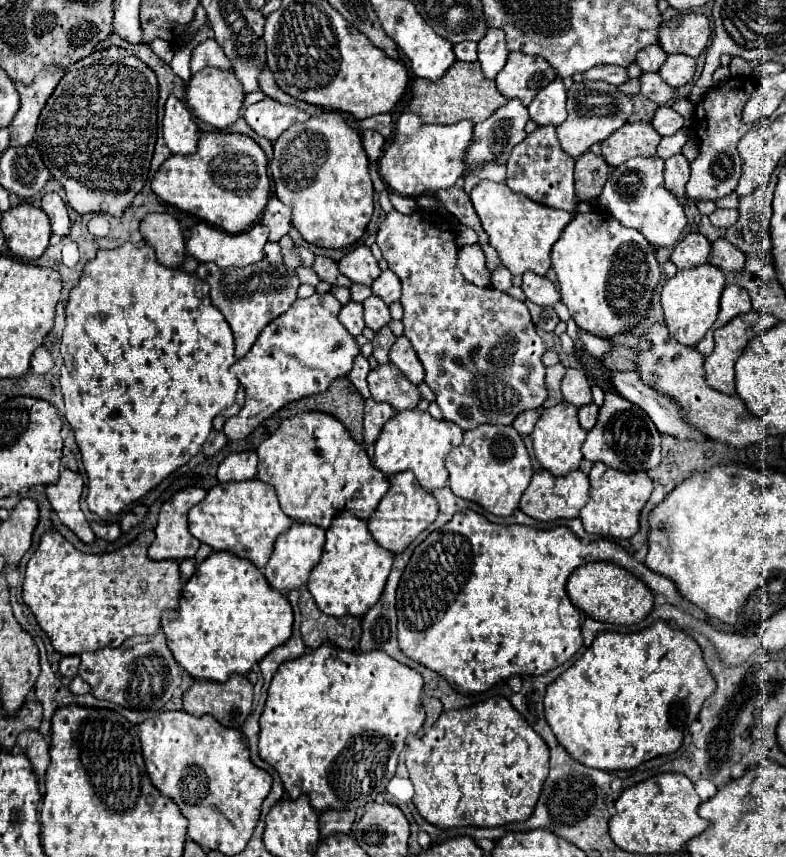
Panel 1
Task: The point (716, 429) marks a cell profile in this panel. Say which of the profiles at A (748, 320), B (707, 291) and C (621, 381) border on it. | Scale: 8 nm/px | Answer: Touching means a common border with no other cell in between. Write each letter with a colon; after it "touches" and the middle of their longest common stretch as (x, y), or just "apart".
A: touches (711, 386)
B: touches (675, 338)
C: touches (671, 400)

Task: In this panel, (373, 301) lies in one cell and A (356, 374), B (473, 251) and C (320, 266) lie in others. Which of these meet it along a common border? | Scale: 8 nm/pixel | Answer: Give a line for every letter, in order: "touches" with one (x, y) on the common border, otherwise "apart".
A: apart
B: apart
C: apart

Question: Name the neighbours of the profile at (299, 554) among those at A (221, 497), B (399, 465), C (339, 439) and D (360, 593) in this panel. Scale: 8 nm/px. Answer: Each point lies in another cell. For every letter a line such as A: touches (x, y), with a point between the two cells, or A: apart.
A: touches (273, 544)
B: apart
C: touches (309, 523)
D: touches (320, 558)

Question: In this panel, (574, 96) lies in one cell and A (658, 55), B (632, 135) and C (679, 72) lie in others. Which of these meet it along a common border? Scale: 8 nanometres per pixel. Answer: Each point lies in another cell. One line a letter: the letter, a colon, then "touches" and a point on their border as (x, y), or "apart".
A: apart
B: touches (614, 132)
C: apart

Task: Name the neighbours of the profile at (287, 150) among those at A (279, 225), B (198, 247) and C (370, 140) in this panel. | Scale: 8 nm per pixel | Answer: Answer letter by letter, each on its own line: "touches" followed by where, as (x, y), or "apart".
A: touches (286, 205)
B: apart
C: touches (363, 147)

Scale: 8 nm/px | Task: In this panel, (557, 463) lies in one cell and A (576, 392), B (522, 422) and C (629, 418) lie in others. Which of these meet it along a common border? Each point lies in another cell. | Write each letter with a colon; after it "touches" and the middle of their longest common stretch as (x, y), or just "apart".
A: touches (570, 403)
B: touches (536, 422)
C: touches (582, 444)

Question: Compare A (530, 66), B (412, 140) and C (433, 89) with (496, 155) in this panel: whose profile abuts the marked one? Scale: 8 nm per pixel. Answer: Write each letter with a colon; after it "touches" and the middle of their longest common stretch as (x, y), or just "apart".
A: touches (520, 101)
B: touches (466, 148)
C: touches (491, 113)

